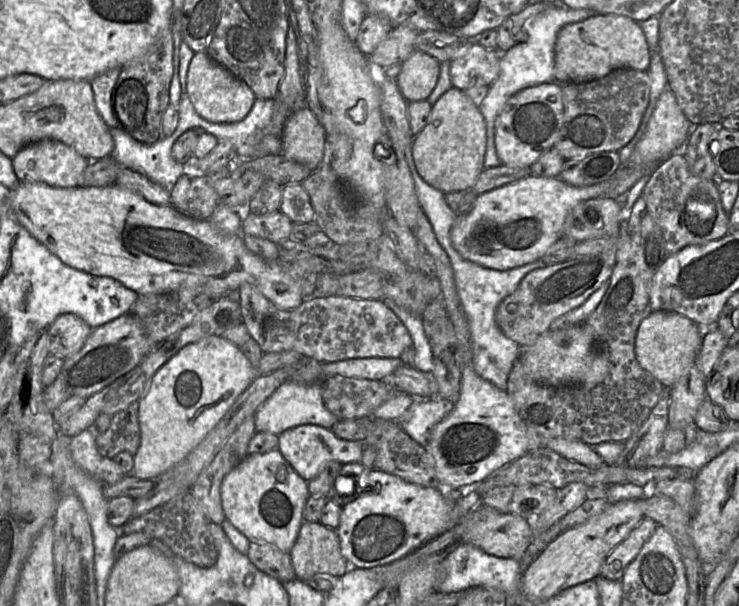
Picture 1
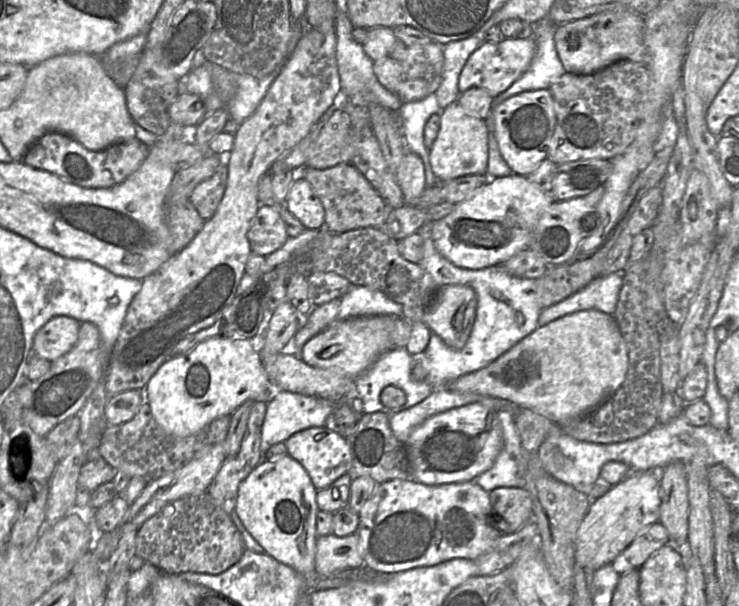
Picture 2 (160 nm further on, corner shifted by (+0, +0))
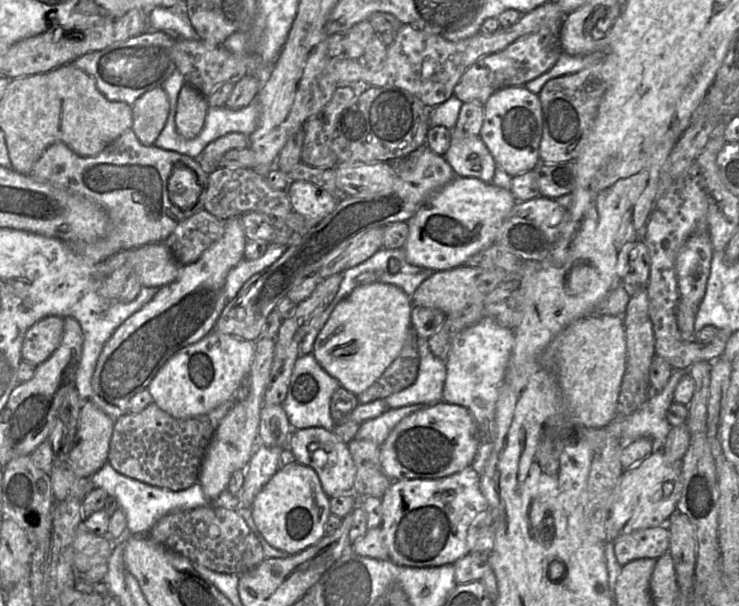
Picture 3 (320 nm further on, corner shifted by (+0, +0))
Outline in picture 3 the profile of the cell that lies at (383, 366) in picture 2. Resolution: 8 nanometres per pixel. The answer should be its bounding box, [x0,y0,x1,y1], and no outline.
[384,338,446,408]

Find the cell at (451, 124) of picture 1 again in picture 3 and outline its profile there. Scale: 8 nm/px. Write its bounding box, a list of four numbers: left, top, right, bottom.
[443,130,497,183]

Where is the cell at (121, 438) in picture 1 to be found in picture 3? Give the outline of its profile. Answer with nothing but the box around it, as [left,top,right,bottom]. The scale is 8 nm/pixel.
[108,398,234,490]

